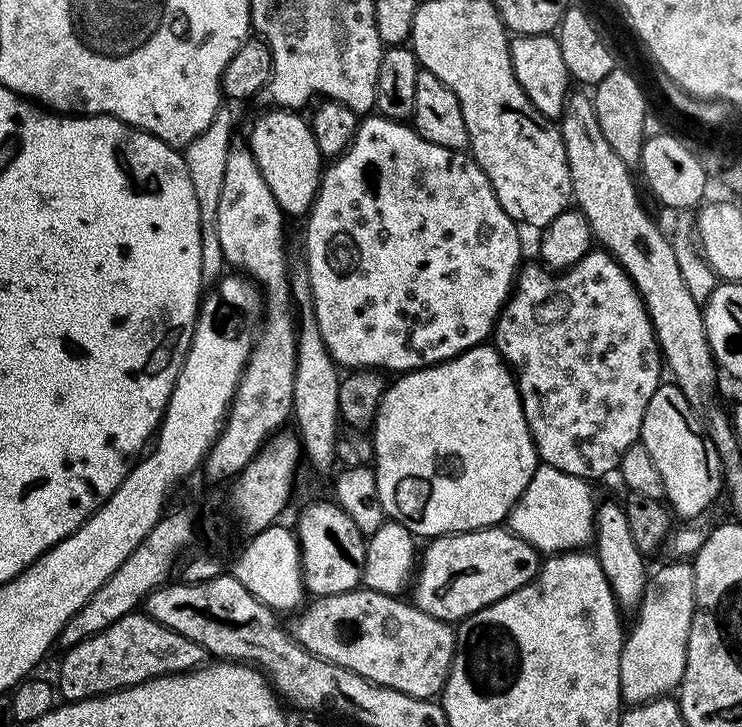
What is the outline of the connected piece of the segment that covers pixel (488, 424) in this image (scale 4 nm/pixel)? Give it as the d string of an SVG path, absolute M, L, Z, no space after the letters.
M485 342L458 354L452 360L435 364L429 368L417 368L414 372L405 372L397 375L393 380L396 381L393 384L391 381L385 387L384 397L381 398L376 411L376 420L370 429L372 452L376 455L374 471L378 486L378 502L382 502L385 517L401 523L416 538L450 536L457 532L476 532L479 528L495 528L503 525L507 521L508 513L512 511L518 498L526 490L530 478L535 474L538 457L522 410L520 392L516 389L516 377L512 369L504 363L504 358L498 349L491 343Z

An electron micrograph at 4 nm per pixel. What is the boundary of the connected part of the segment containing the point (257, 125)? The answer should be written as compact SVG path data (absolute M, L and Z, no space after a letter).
M275 106L267 110L269 112L253 118L246 146L252 152L258 170L262 170L262 178L266 178L266 186L270 186L270 194L274 194L285 217L307 217L320 192L322 175L322 157L318 142L314 142L311 123L305 117L303 120L296 110Z

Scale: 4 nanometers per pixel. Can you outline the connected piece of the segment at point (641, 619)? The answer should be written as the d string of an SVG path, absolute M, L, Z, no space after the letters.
M672 562L653 571L642 594L640 607L635 609L636 621L630 624L624 637L620 659L620 698L625 705L645 704L660 696L675 693L686 670L686 646L690 638L690 622L694 618L694 570L691 563Z

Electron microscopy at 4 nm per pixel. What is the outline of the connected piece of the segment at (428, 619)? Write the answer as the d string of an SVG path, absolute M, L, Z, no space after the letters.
M363 586L346 594L317 596L311 602L313 604L309 603L295 617L297 620L290 624L292 639L298 641L307 652L326 662L346 666L346 670L354 670L354 674L362 674L362 678L370 678L370 682L390 686L390 690L402 690L402 694L410 694L414 698L431 700L444 691L452 655L456 652L456 633L449 621L426 614L415 603L408 601L407 604L399 595L388 596Z

